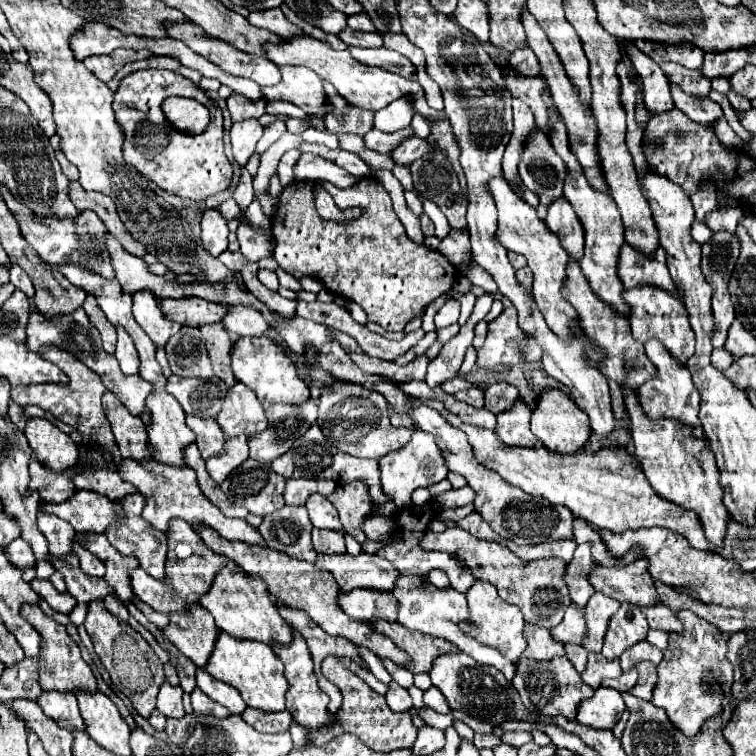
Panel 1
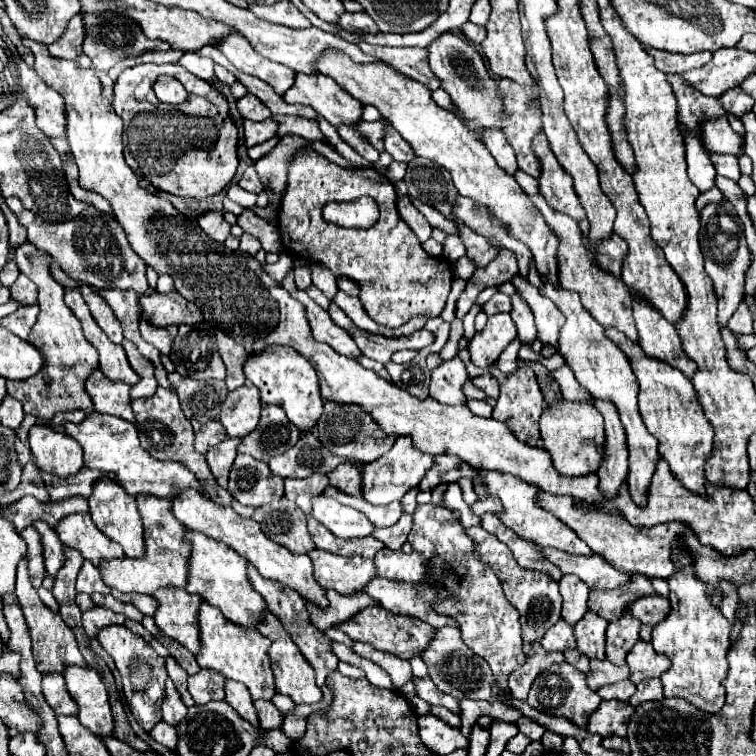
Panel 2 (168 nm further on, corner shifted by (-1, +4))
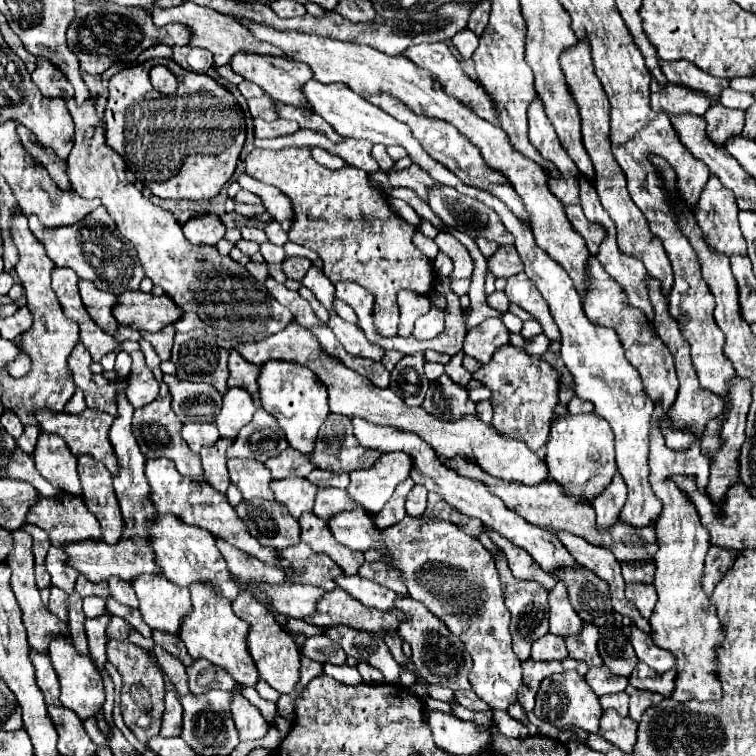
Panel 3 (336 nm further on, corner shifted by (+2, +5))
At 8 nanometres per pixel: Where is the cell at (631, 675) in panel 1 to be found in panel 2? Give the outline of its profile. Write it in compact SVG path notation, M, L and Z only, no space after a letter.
M625 679L625 681L617 681L613 685L605 685L601 691L597 691L603 699L615 699L615 701L629 701L631 695L635 693L635 685Z

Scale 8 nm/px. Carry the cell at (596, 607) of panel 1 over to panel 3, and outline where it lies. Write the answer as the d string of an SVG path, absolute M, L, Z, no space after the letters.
M584 622L582 632L566 638L568 656L574 660L584 660L588 666L602 666L602 658L598 654L598 626Z

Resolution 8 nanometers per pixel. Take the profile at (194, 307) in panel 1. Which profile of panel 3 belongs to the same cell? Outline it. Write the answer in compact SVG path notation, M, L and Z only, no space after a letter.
M140 290L118 296L118 304L114 308L118 324L132 326L138 332L160 332L164 326L174 324L182 314L184 310L170 300L170 296L154 296Z

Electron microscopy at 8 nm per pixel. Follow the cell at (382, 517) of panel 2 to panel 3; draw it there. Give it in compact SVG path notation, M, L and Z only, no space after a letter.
M320 488L316 492L314 514L320 518L332 516L334 512L340 512L340 510L352 510L352 508L356 508L356 504L354 504L354 500L350 500L350 494L346 494L346 490Z

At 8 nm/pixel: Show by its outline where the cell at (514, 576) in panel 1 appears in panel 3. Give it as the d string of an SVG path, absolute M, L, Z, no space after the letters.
M498 552L494 556L500 580L502 580L502 590L504 590L504 598L506 598L506 606L512 614L512 642L514 642L514 654L520 660L528 660L530 658L530 648L534 644L534 640L538 640L540 636L544 636L548 632L548 590L542 588L542 584L532 582L532 580L518 580L512 576L510 566L506 562L506 556L502 552Z

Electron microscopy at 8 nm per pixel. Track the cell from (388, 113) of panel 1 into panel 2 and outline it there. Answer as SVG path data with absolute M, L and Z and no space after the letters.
M385 119L373 121L373 123L369 123L369 121L361 121L361 123L359 123L361 135L363 135L379 153L385 151L385 147L383 147L383 129L385 129L387 125L389 125L389 123L387 123Z

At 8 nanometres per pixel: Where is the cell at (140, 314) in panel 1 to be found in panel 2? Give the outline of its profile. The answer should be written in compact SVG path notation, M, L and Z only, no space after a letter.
M141 321L139 329L141 329L143 339L147 343L155 345L163 355L171 353L171 343L173 343L173 339L177 335L177 327L175 325L171 325L171 327L153 327L147 321Z

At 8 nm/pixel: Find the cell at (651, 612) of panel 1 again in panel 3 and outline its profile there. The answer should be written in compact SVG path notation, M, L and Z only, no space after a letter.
M626 584L626 598L638 608L642 618L650 620L656 606L656 590L652 584Z

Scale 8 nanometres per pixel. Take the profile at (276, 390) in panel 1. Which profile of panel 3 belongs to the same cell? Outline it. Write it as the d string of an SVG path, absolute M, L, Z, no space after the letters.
M268 360L258 374L258 390L260 390L258 394L260 394L262 408L274 414L278 424L282 424L282 430L286 432L290 446L310 454L314 450L316 434L330 412L326 386L318 380L318 376L314 376L310 368L296 362Z

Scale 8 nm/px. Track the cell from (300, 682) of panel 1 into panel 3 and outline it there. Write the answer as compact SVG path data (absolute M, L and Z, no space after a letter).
M240 592L238 600L232 602L232 608L238 618L250 624L248 648L260 678L264 678L280 694L290 694L300 680L300 652L298 652L298 646L294 644L294 638L288 632L284 632L274 620L274 616L266 610L266 606L262 602L256 602L252 596L248 596L248 592Z

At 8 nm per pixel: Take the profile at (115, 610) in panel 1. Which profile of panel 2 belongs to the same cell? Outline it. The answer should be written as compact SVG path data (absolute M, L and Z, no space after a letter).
M93 607L83 613L83 627L89 639L97 639L97 633L107 627L107 625L123 625L125 615L113 613L111 609L105 607Z

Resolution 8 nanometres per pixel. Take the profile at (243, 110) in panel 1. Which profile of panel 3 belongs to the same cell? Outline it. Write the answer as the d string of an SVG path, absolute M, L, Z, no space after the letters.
M268 96L248 100L248 108L250 108L252 118L262 118L262 120L276 120L278 118L274 112L274 102Z

